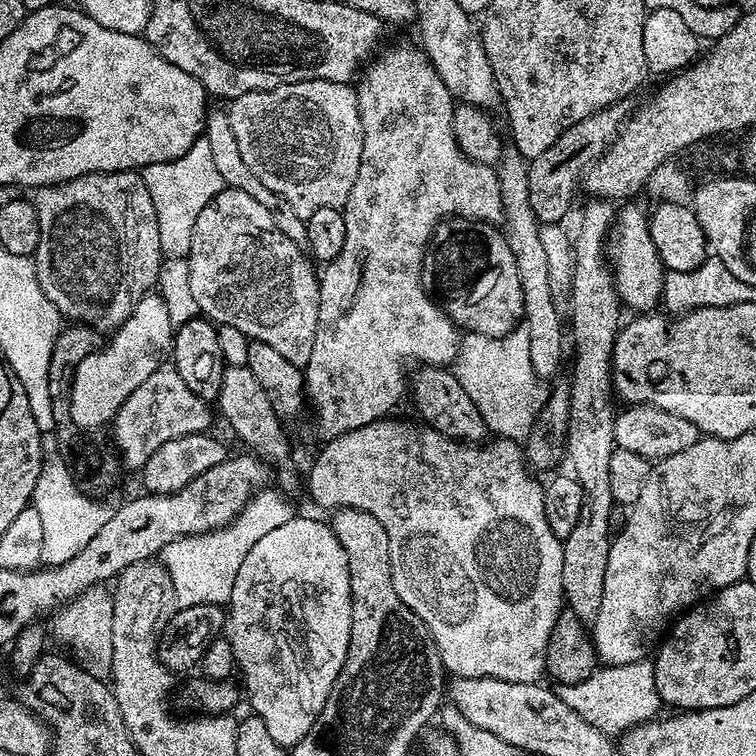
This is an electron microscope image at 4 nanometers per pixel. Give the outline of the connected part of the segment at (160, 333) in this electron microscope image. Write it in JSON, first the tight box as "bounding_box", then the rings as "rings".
{"bounding_box":[68,294,174,430],"rings":[[[159,294],[143,296],[126,318],[126,322],[122,322],[122,326],[109,336],[112,337],[109,340],[107,337],[106,343],[101,348],[82,358],[76,376],[72,380],[72,393],[68,396],[70,418],[82,430],[100,428],[107,420],[108,423],[115,421],[116,411],[124,405],[126,398],[130,398],[130,394],[138,390],[138,386],[142,386],[142,382],[146,382],[146,378],[150,378],[150,374],[154,374],[161,367],[160,359],[163,356],[165,359],[174,339],[174,325],[170,322],[170,314],[166,314],[164,297]]]}

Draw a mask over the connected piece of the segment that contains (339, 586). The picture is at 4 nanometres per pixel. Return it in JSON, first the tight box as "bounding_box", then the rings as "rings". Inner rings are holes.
{"bounding_box":[226,515,352,750],"rings":[[[293,515],[290,522],[283,526],[278,526],[270,530],[270,534],[264,535],[259,542],[254,542],[254,547],[250,549],[250,554],[242,558],[242,566],[238,570],[238,578],[234,578],[234,590],[232,599],[226,608],[226,639],[234,650],[236,667],[239,675],[244,675],[243,691],[246,693],[246,700],[252,703],[251,711],[262,722],[266,722],[266,730],[274,737],[274,742],[278,742],[286,750],[290,750],[314,726],[322,706],[326,706],[326,698],[342,670],[342,666],[348,657],[348,647],[350,646],[350,626],[352,625],[352,591],[350,590],[350,574],[348,573],[348,559],[346,550],[342,550],[342,542],[334,534],[331,523],[315,520],[312,516]]]}

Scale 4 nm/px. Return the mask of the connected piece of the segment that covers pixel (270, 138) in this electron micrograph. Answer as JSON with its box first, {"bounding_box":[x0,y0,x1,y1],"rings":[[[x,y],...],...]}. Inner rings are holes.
{"bounding_box":[226,80,364,221],"rings":[[[303,80],[293,84],[283,84],[270,90],[242,94],[237,100],[231,101],[227,105],[226,111],[230,118],[230,126],[234,126],[234,138],[238,138],[242,158],[246,162],[246,166],[250,166],[250,170],[254,170],[254,178],[258,178],[258,182],[262,182],[262,186],[274,190],[274,194],[283,198],[290,206],[290,210],[294,210],[294,214],[298,214],[298,218],[306,221],[310,218],[310,214],[314,214],[314,210],[323,208],[343,209],[344,204],[350,198],[354,178],[358,178],[358,166],[362,162],[362,138],[364,137],[362,118],[358,114],[358,98],[352,84],[339,84],[329,80]]]}

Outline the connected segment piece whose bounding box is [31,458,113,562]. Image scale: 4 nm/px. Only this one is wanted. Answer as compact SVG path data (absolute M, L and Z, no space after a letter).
M45 459L44 469L38 474L38 483L34 486L31 503L31 507L38 510L42 521L42 550L44 560L48 562L57 559L56 552L73 554L82 550L86 542L90 542L90 538L94 538L94 534L98 534L98 530L106 526L106 522L113 514L111 507L107 508L102 501L87 496L79 488L81 485L73 469L63 459L60 460Z

